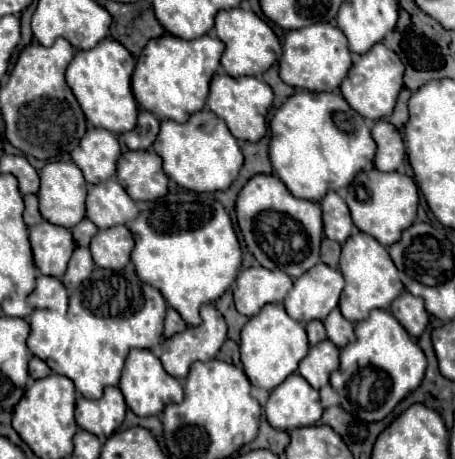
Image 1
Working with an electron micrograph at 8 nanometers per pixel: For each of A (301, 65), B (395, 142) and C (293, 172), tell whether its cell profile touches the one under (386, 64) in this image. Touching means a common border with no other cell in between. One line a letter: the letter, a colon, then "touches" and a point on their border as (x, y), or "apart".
A: touches (346, 75)
B: touches (378, 119)
C: touches (351, 106)

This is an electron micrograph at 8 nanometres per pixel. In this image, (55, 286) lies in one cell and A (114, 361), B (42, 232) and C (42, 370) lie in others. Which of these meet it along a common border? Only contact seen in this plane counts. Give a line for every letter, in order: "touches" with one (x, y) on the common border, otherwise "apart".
A: touches (55, 310)
B: touches (51, 275)
C: apart

